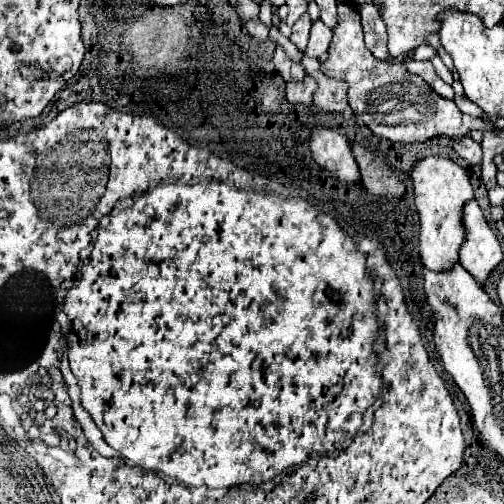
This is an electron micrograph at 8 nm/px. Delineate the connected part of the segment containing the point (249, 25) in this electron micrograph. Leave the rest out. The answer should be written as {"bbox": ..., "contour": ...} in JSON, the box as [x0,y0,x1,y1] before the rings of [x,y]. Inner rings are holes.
{"bbox":[244,18,268,40],"contour":[[[252,18],[252,20],[244,20],[246,30],[250,32],[250,36],[254,36],[256,40],[266,40],[268,38],[268,28],[260,22],[260,18]]]}

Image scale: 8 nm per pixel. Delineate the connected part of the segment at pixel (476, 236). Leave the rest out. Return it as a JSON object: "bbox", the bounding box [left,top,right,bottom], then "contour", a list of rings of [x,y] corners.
{"bbox":[460,200,502,284],"contour":[[[470,200],[464,208],[464,224],[466,244],[462,244],[460,264],[478,284],[484,284],[490,272],[502,262],[502,248],[476,200]]]}

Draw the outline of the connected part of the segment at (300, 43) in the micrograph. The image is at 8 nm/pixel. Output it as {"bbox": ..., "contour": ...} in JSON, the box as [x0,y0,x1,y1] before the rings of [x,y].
{"bbox":[290,12,312,50],"contour":[[[304,12],[304,14],[298,18],[298,22],[292,26],[292,36],[290,36],[290,40],[292,40],[300,50],[304,50],[306,44],[308,44],[310,26],[312,26],[312,20],[310,20],[310,16],[308,16],[306,12]]]}

